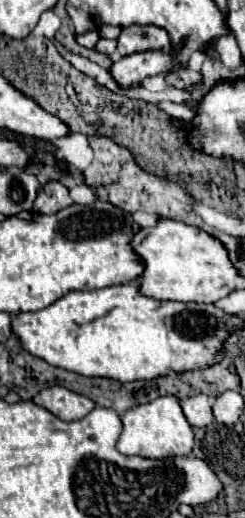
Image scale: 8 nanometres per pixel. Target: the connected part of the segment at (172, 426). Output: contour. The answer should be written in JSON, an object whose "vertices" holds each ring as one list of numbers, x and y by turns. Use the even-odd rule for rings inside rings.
{"vertices":[[165,396,127,410,127,414,123,416,123,432,117,440,117,450,121,454,137,454,151,460,189,456,193,450,193,430,183,416,179,400,173,396]]}

